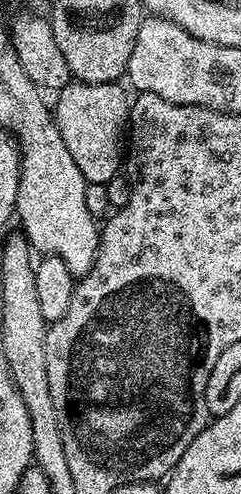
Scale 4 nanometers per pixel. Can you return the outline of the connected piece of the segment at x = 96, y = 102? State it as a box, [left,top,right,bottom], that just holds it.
[54,82,130,184]

